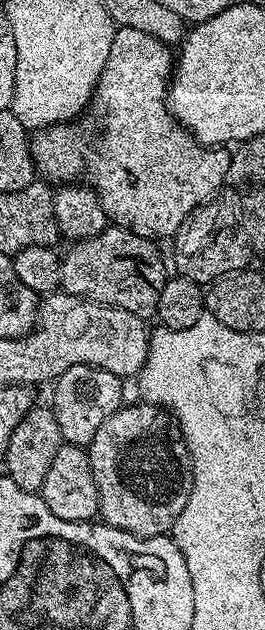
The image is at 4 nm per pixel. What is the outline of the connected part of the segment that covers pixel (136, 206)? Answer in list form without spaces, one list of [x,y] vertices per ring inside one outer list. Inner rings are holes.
[[[116,27],[109,40],[109,58],[105,62],[105,70],[101,70],[101,78],[98,84],[95,85],[95,95],[91,97],[89,105],[89,113],[91,112],[92,118],[95,119],[96,126],[103,131],[103,136],[95,136],[92,140],[87,140],[87,136],[83,133],[83,128],[79,125],[79,122],[68,122],[62,126],[36,131],[30,137],[31,160],[35,163],[36,173],[44,181],[50,182],[55,186],[69,185],[82,180],[86,181],[99,196],[100,204],[104,208],[104,214],[107,215],[107,219],[112,225],[128,228],[133,234],[144,236],[145,239],[156,242],[162,241],[162,236],[167,236],[167,238],[174,237],[175,233],[179,231],[179,228],[185,222],[185,218],[191,216],[193,209],[207,203],[212,196],[216,195],[228,183],[227,171],[231,165],[231,152],[226,147],[204,146],[190,132],[177,126],[176,121],[172,117],[171,109],[167,107],[167,90],[171,87],[172,71],[173,52],[168,45],[163,44],[149,34],[145,34],[144,31]]]

